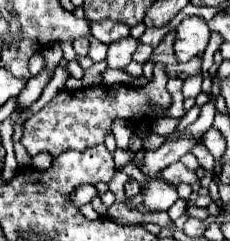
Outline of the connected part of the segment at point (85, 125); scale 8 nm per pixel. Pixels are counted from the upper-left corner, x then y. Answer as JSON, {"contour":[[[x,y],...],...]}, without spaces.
{"contour":[[[157,62],[151,82],[145,88],[133,88],[127,84],[113,84],[113,86],[89,86],[75,92],[59,92],[45,108],[35,112],[31,118],[23,124],[23,136],[21,144],[25,146],[29,156],[37,156],[39,152],[47,152],[53,158],[57,158],[61,152],[67,150],[87,150],[91,146],[103,144],[105,138],[111,134],[115,118],[127,120],[131,126],[143,126],[153,124],[157,120],[157,112],[171,106],[173,98],[165,90],[167,84],[167,70],[165,64]]]}

